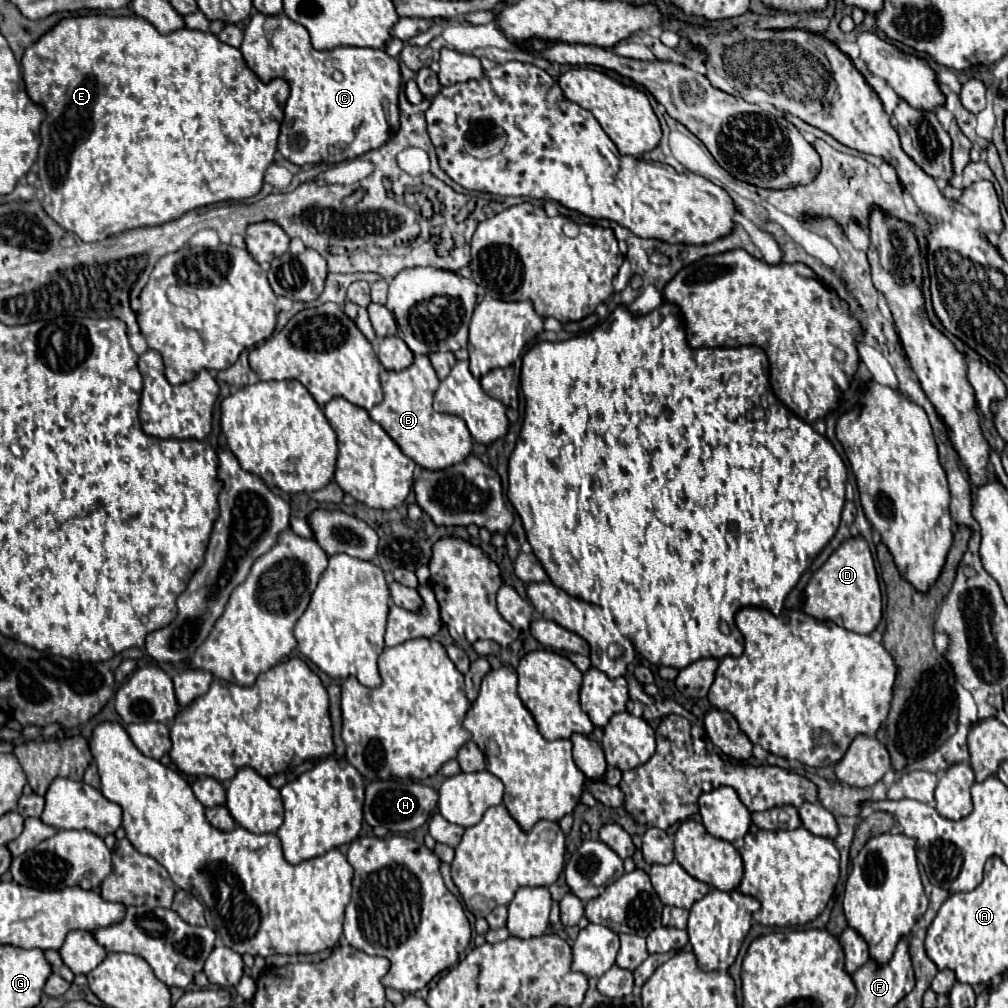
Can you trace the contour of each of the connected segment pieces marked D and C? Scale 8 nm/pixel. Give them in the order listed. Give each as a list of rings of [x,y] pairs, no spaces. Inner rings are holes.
[[[864,537],[846,539],[830,555],[830,559],[810,577],[804,593],[806,593],[804,603],[806,615],[820,621],[834,621],[836,625],[848,631],[870,635],[882,619],[882,591],[874,559]]]
[[[256,13],[244,31],[246,37],[240,51],[246,65],[258,75],[258,79],[270,81],[274,77],[282,77],[290,83],[290,97],[284,107],[284,119],[278,137],[278,151],[288,161],[300,167],[312,163],[350,161],[382,147],[398,131],[400,67],[398,61],[386,51],[370,47],[336,47],[332,51],[318,51],[310,43],[308,29],[284,13],[272,17]]]

